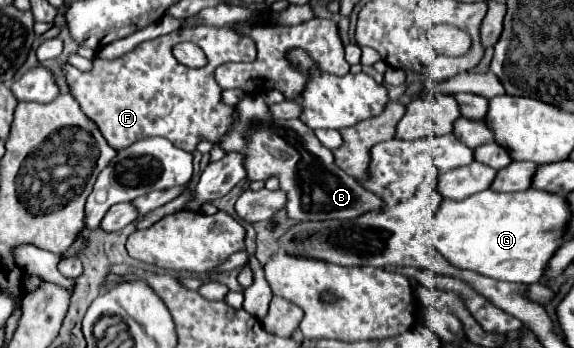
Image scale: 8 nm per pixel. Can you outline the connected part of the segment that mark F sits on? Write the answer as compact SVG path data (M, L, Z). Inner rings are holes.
M200 25L144 41L114 61L94 59L94 67L88 73L82 73L72 65L64 65L64 71L74 99L80 103L82 111L98 125L114 149L124 149L146 137L166 137L176 147L194 151L200 137L206 137L214 143L222 133L228 131L232 121L232 107L222 103L222 89L212 80L214 69L228 61L254 59L256 47L250 37L236 35L234 31L228 31L228 27ZM184 41L190 41L204 51L208 59L204 67L190 69L174 59L172 47Z

